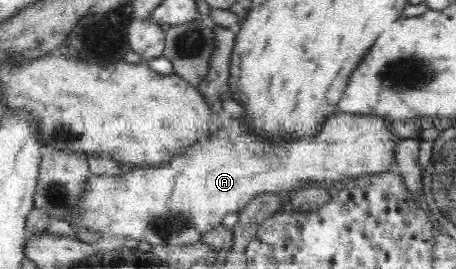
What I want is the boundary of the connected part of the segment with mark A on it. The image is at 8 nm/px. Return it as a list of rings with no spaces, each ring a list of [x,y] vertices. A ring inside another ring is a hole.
[[[333,115],[333,119],[329,119],[329,123],[325,123],[325,127],[321,130],[321,135],[317,135],[317,139],[291,139],[289,143],[261,143],[261,139],[257,139],[255,135],[249,135],[249,131],[245,131],[245,127],[241,127],[241,123],[237,123],[237,119],[232,119],[231,123],[226,123],[217,133],[204,137],[196,145],[185,148],[180,155],[173,160],[157,166],[147,166],[143,169],[135,167],[135,171],[125,173],[125,175],[91,175],[89,177],[88,186],[85,187],[85,195],[81,197],[79,207],[75,209],[75,213],[66,221],[75,227],[81,227],[85,231],[94,231],[105,237],[112,235],[123,235],[123,237],[133,237],[151,246],[154,245],[193,245],[201,242],[203,235],[221,226],[221,221],[227,213],[239,211],[243,209],[249,201],[255,196],[265,193],[291,193],[300,190],[304,184],[334,185],[339,191],[343,187],[353,182],[357,183],[361,178],[371,178],[372,175],[387,174],[389,163],[395,161],[395,141],[398,143],[402,140],[397,138],[393,131],[387,131],[387,122],[383,121],[379,116],[363,116],[363,115]]]

